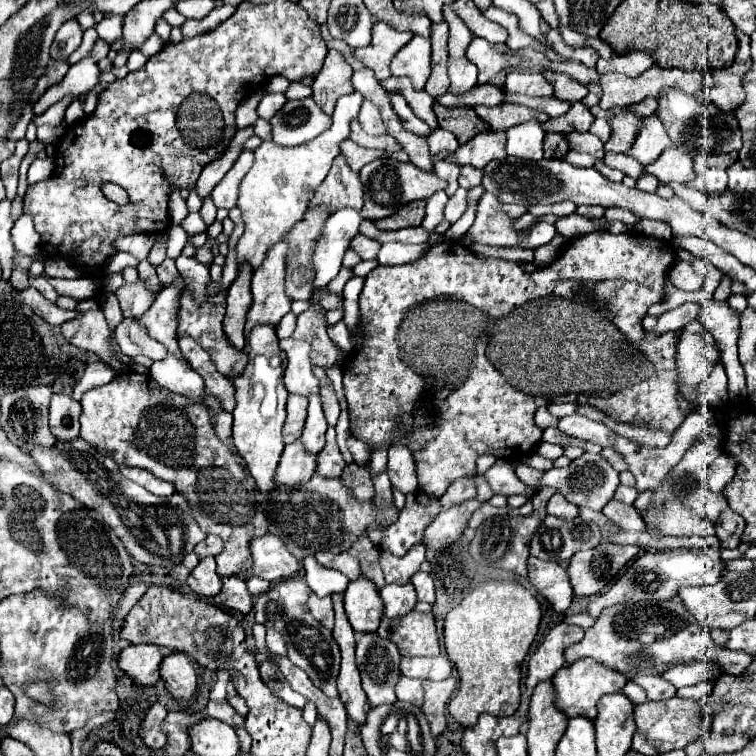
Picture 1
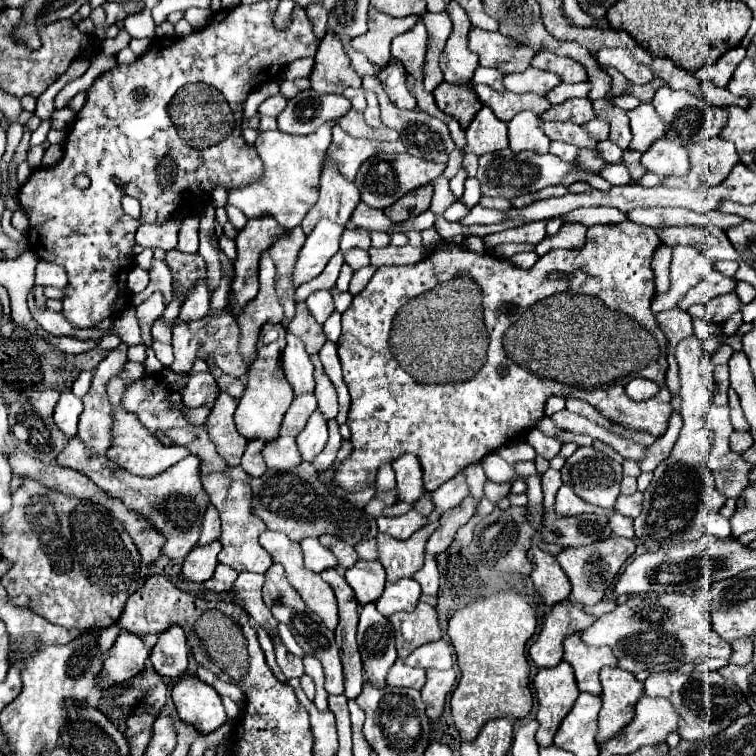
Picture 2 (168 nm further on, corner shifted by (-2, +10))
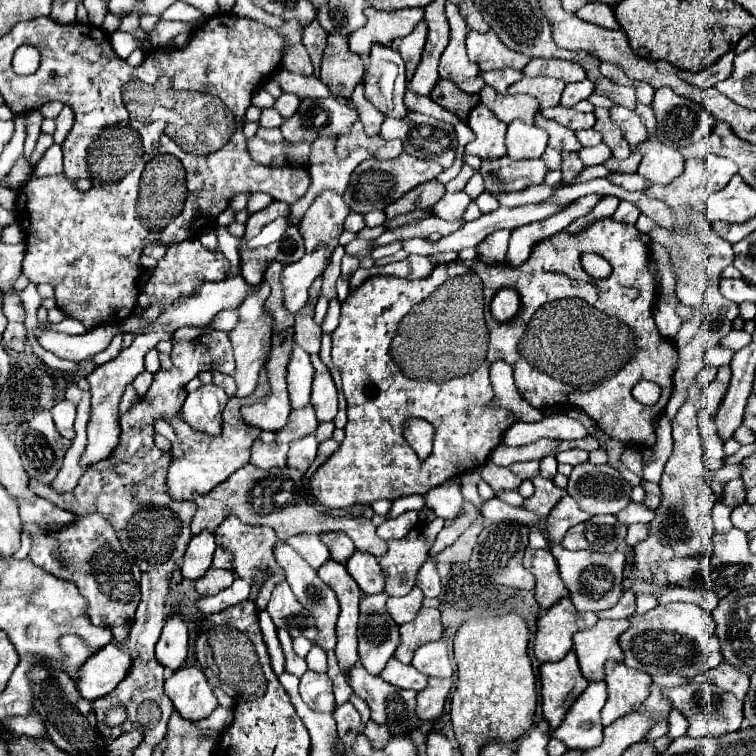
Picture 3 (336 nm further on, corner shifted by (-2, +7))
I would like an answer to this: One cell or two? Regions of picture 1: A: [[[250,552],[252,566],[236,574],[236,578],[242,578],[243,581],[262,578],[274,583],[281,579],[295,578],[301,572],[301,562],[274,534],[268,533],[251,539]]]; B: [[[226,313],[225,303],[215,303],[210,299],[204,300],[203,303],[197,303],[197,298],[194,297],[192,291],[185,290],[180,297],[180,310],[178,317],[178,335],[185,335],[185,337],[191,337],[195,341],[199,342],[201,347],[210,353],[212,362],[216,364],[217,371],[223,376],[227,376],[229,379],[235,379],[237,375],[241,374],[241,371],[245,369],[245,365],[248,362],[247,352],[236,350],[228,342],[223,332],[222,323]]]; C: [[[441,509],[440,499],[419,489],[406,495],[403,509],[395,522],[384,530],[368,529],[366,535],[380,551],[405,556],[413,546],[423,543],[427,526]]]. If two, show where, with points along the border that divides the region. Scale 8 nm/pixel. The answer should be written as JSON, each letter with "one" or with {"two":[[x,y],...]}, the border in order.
{"A":"one","B":"one","C":"one"}

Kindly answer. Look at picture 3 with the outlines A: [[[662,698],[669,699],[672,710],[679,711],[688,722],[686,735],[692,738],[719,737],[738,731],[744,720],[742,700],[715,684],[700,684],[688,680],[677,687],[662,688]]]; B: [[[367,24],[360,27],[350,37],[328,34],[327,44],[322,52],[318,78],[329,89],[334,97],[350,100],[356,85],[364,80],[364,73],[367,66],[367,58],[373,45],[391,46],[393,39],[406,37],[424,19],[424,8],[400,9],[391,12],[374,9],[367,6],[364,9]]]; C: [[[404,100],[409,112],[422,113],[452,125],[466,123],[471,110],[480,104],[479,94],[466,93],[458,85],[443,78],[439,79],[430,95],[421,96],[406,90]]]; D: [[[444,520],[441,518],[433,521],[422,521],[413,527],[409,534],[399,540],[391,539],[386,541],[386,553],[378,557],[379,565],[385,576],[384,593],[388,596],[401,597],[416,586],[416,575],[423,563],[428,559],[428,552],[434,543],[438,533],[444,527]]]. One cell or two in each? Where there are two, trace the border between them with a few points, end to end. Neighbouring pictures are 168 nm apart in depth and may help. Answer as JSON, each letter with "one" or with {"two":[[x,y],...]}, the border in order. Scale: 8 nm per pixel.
{"A":"one","B":{"two":[[348,38],[349,48],[366,59]]},"C":{"two":[[428,95],[444,108],[460,121]]},"D":"one"}

